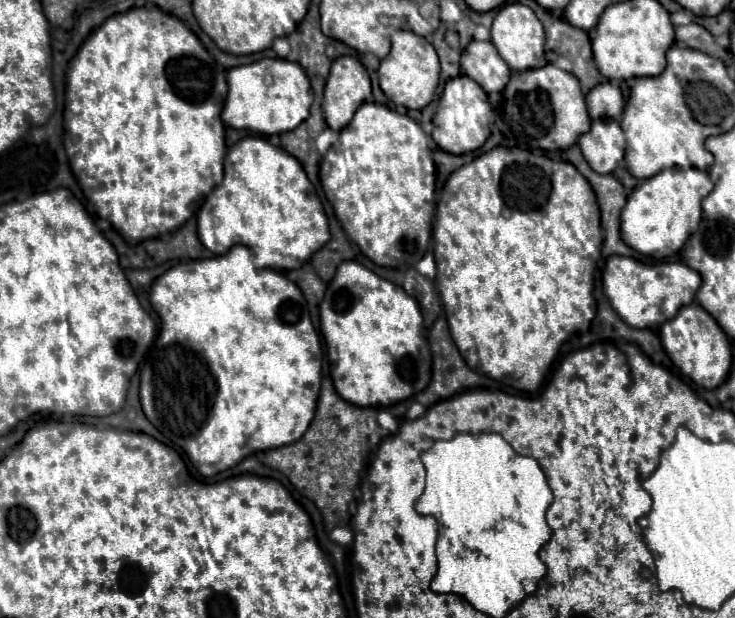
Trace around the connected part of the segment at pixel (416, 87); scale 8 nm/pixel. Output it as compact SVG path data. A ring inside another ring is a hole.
M396 31L392 35L392 51L388 53L388 57L380 61L378 69L380 87L392 103L404 105L406 109L424 109L436 93L438 75L440 75L438 55L424 37L418 37L410 31Z

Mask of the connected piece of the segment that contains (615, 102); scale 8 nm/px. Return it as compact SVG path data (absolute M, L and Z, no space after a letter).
M602 83L586 95L586 105L592 119L620 119L624 99L618 85Z

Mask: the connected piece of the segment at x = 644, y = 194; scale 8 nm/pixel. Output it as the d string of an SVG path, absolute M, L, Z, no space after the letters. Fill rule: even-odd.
M670 167L660 175L642 181L630 195L620 213L620 235L628 247L652 259L664 259L682 249L688 235L702 219L702 199L714 189L706 171Z

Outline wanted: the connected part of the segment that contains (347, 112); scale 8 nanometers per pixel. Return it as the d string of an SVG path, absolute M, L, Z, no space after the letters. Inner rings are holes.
M350 55L332 61L322 101L328 127L332 131L346 127L356 109L366 101L372 101L372 89L362 63Z

